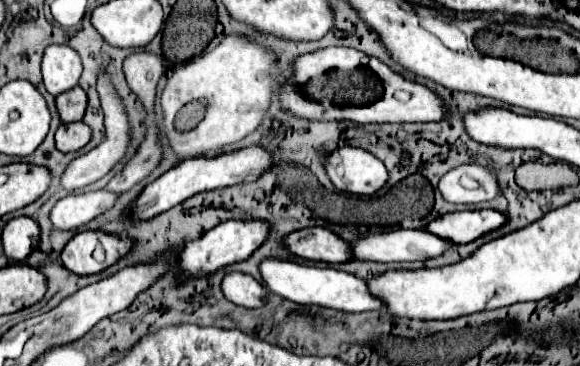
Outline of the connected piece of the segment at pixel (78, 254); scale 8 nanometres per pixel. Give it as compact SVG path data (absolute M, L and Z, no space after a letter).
M101 231L77 233L61 251L61 263L75 275L93 275L111 267L131 249L127 239L105 235Z

